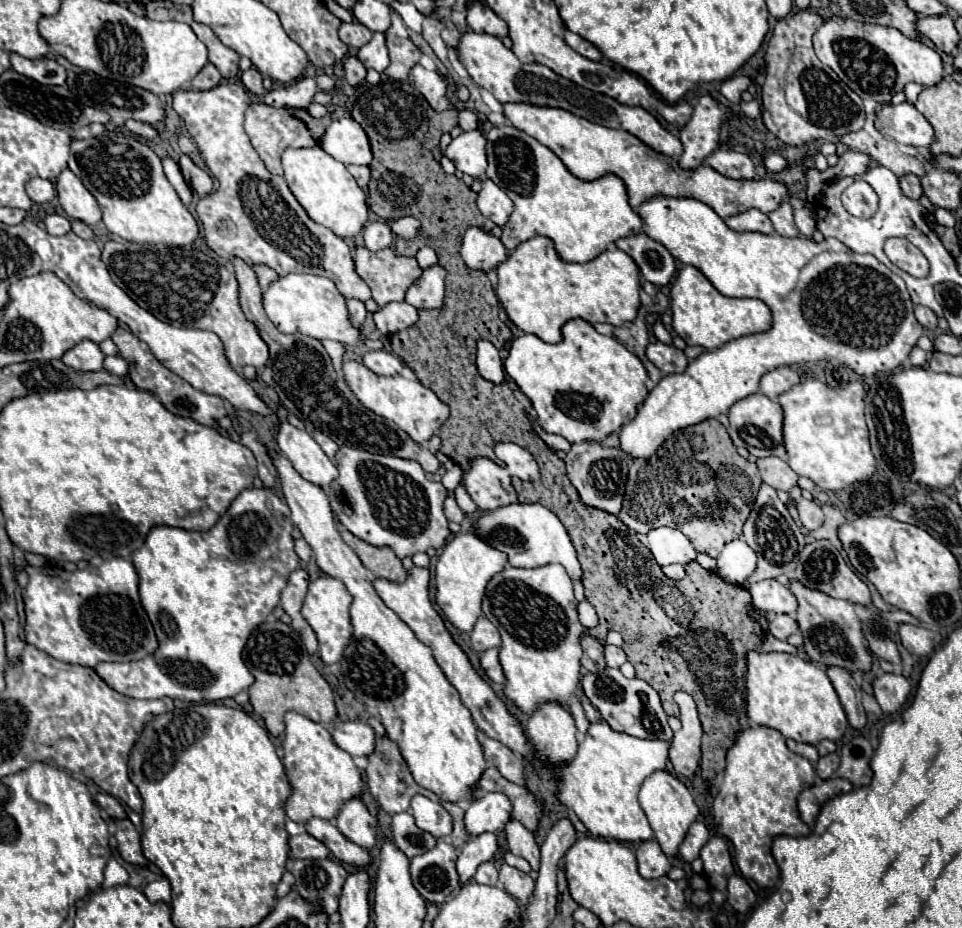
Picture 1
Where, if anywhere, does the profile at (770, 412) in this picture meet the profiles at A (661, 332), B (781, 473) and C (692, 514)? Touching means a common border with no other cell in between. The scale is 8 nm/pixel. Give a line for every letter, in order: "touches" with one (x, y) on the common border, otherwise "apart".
A: apart
B: touches (773, 455)
C: touches (730, 439)

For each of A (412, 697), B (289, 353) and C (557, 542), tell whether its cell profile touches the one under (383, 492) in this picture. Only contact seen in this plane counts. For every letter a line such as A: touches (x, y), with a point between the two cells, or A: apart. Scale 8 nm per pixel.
A: touches (331, 508)
B: touches (388, 455)
C: apart

